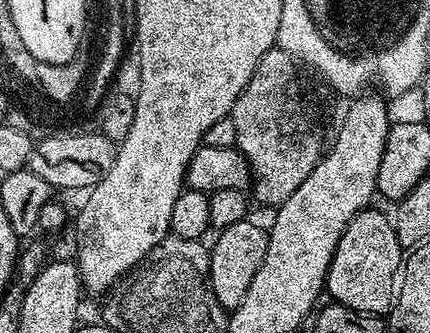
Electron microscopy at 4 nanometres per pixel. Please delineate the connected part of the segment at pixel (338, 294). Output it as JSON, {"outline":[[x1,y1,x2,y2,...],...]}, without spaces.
{"outline":[[375,208,362,210,348,225,344,236,340,236,340,244,336,244,336,252,332,256,332,264,326,273,325,291,331,295,339,306,347,306,361,314,375,316,389,315,396,301,396,279,404,266,404,248,400,240,396,240,393,221,386,218]]}

